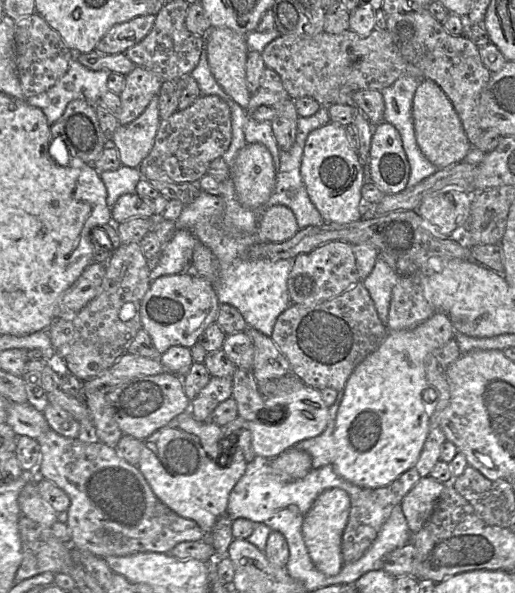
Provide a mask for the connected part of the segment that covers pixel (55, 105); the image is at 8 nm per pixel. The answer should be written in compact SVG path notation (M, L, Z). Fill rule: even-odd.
M74 53L67 72L47 91L27 97L25 102L37 107L45 114L49 125L55 123L64 113L69 102L84 99L96 105L108 91L108 70L94 71L76 59Z

